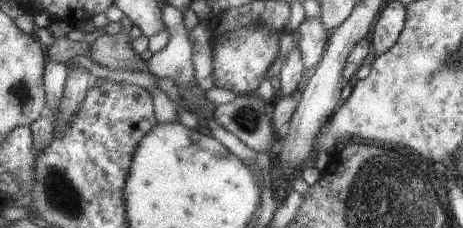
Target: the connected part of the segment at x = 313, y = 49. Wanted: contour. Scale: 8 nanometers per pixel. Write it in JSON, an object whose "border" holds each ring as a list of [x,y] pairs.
{"border":[[[319,17],[304,18],[296,31],[299,31],[297,48],[301,57],[301,65],[303,65],[302,75],[304,70],[312,69],[321,60],[329,33],[323,29]]]}

